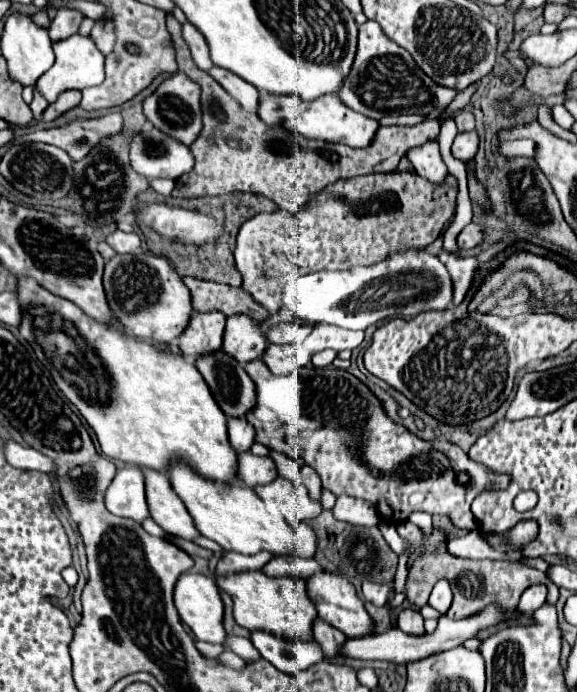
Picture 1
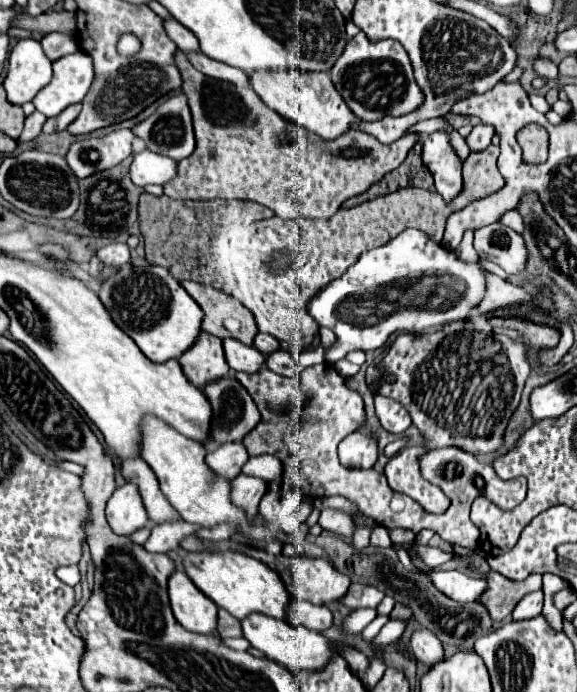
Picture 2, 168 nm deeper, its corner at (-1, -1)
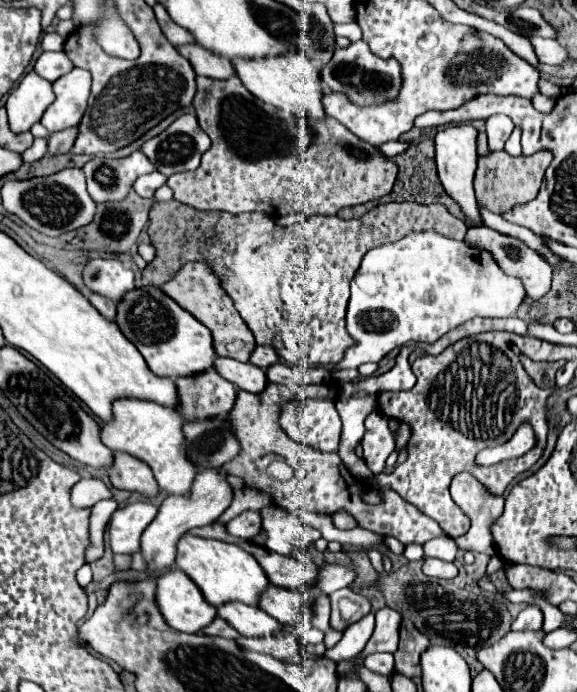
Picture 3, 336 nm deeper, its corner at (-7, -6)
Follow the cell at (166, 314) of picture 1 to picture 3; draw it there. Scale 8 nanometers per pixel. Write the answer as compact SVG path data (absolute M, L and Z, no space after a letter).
M142 287L132 289L118 303L116 325L124 333L124 337L134 343L134 347L142 353L150 371L158 377L178 379L204 373L214 365L214 345L212 333L198 319L188 315L182 307L178 307L168 295L164 295L158 287Z

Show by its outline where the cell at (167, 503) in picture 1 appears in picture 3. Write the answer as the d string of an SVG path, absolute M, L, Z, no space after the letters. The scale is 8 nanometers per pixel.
M114 451L114 461L108 467L108 477L116 489L138 491L146 497L154 497L158 493L152 469L146 463L140 463L140 459L124 455L122 451Z

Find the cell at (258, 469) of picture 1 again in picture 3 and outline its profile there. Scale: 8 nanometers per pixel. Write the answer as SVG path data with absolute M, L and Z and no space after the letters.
M246 511L246 513L238 515L236 519L232 519L226 527L228 527L228 533L234 537L254 539L260 533L262 523L260 523L260 515L256 511Z

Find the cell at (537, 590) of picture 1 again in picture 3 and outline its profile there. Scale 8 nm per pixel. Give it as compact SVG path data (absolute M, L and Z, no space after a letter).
M528 605L512 623L512 631L538 631L542 629L542 611L534 605Z

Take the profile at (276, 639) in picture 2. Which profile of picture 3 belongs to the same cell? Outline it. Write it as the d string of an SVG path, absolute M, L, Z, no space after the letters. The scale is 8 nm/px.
M224 603L218 607L218 617L228 621L244 637L264 637L274 635L280 629L280 623L264 613L260 607L246 603Z

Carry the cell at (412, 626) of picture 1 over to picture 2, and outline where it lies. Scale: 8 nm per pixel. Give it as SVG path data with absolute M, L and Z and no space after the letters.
M416 630L410 638L410 646L412 646L416 660L424 662L426 666L434 666L436 662L440 662L444 658L442 644L436 638L436 634L430 630Z

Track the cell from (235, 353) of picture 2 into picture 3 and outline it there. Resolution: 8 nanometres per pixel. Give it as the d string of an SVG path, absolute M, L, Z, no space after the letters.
M216 357L214 369L232 385L248 393L262 393L268 383L266 373L260 367L252 367L250 363L236 363L234 359Z

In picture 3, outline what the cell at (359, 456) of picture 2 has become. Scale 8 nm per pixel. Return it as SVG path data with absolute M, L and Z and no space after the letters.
M372 411L364 422L365 433L360 445L364 449L364 461L374 475L384 471L386 459L395 449L395 440L388 429L388 421L388 417Z

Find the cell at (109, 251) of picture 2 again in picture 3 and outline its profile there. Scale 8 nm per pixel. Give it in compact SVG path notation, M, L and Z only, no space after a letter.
M92 259L82 269L82 281L88 291L94 291L114 303L134 289L134 273L118 259Z

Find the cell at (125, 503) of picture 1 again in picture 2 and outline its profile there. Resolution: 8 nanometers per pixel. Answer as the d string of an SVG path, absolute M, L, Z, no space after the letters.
M126 482L116 488L106 504L106 518L116 534L130 536L134 530L144 528L148 524L148 516L138 494L138 486Z

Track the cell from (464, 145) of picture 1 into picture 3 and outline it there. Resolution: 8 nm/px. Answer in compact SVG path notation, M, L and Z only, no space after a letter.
M492 115L486 119L486 133L488 133L488 145L492 151L504 149L504 143L508 141L510 133L514 129L514 123L506 115Z

